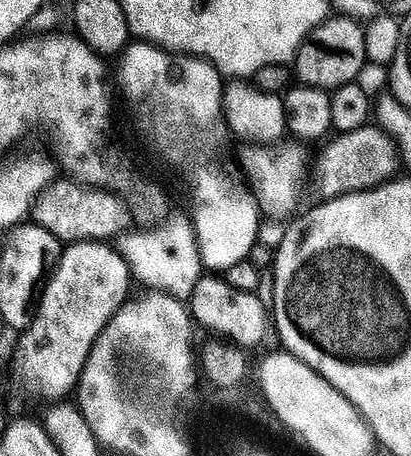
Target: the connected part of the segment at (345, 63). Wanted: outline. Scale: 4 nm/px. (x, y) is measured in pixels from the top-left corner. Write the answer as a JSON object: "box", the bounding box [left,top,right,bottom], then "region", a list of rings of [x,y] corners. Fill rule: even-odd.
{"box":[293,17,368,91],"region":[[[333,17],[315,27],[299,48],[293,61],[293,71],[300,86],[332,91],[347,83],[356,82],[361,77],[359,75],[363,67],[366,68],[368,64],[365,49],[366,30],[354,18],[335,18],[339,19]]]}

